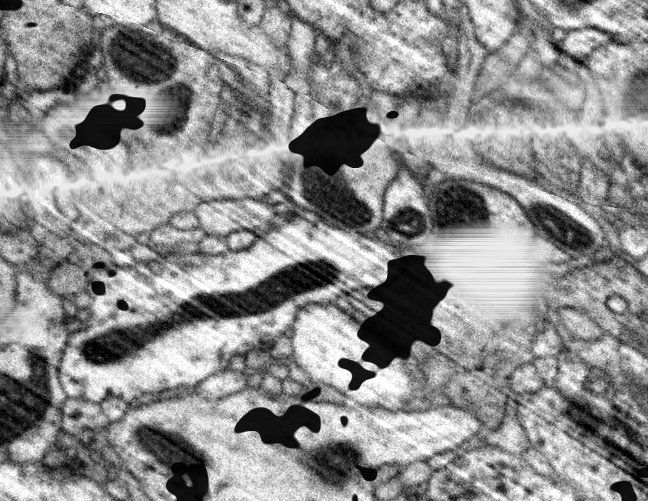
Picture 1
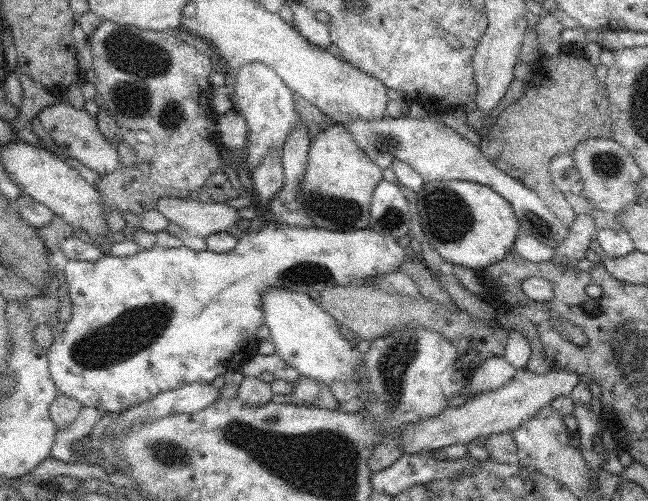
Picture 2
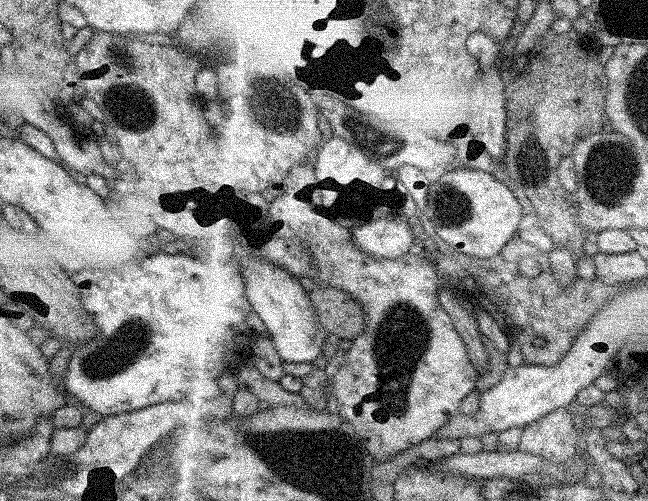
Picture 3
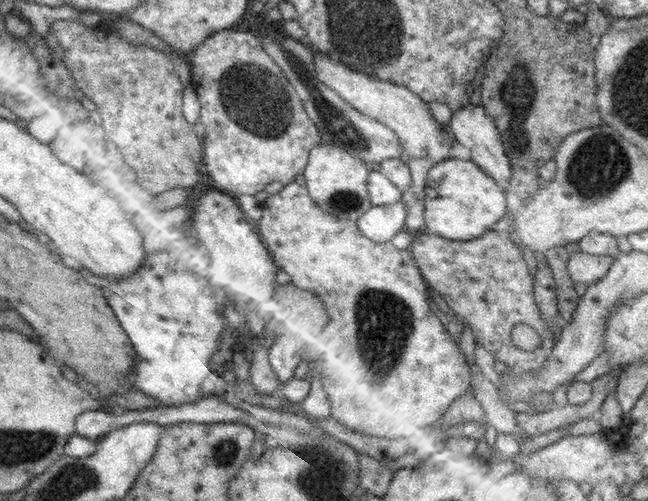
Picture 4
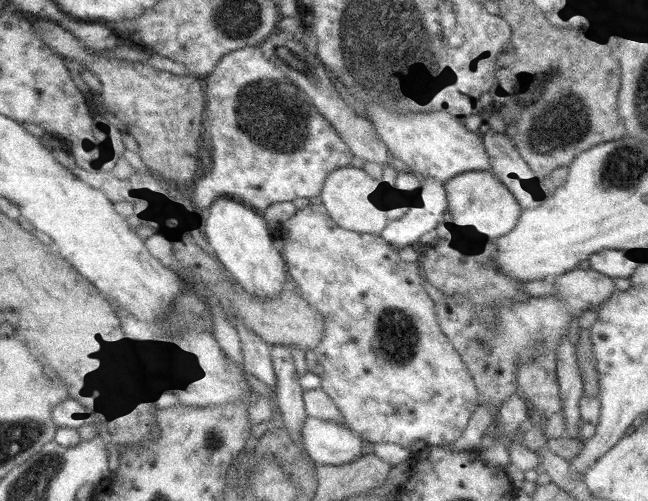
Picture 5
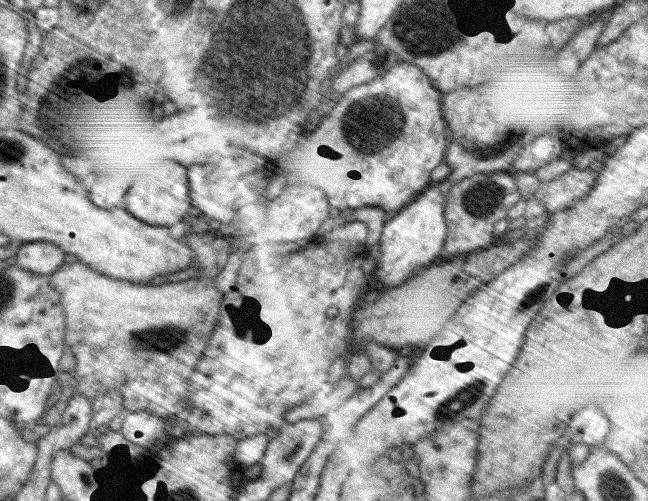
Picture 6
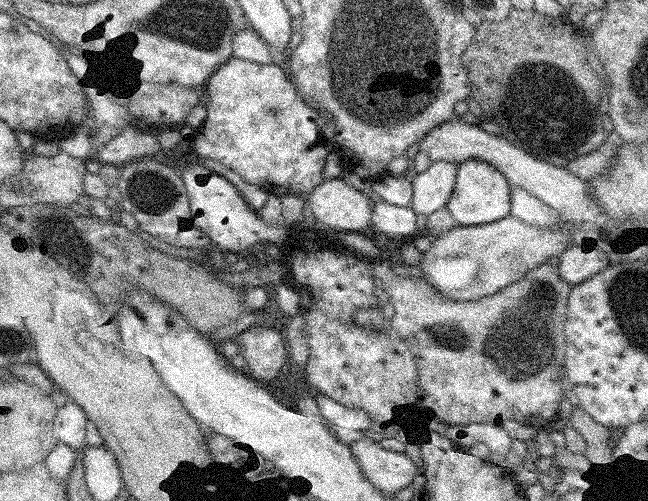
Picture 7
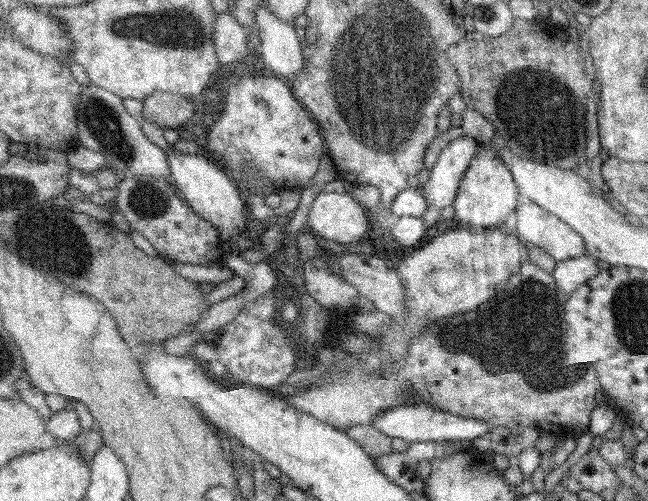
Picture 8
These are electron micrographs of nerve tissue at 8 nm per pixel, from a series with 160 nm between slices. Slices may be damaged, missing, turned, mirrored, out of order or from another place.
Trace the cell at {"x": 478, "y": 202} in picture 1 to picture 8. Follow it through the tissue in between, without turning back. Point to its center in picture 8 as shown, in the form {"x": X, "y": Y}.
{"x": 487, "y": 195}

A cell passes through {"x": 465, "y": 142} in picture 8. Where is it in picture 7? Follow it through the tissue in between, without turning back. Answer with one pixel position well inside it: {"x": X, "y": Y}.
{"x": 430, "y": 191}

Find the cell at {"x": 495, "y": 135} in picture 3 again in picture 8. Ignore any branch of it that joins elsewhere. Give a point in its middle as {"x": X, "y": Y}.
{"x": 555, "y": 238}

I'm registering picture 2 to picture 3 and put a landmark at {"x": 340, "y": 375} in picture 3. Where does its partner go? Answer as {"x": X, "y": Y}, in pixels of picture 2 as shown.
{"x": 340, "y": 381}

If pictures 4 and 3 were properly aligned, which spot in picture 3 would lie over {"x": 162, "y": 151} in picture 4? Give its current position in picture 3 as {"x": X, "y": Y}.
{"x": 178, "y": 169}

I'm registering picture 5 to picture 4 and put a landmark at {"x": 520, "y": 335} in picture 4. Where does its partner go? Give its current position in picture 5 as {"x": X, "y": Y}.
{"x": 536, "y": 347}

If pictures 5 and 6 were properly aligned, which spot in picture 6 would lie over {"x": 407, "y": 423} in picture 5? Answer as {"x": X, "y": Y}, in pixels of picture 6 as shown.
{"x": 237, "y": 415}

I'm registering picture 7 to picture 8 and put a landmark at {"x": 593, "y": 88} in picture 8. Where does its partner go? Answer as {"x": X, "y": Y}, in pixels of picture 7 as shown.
{"x": 594, "y": 83}

